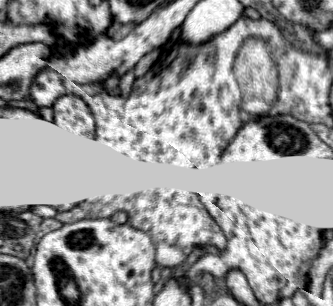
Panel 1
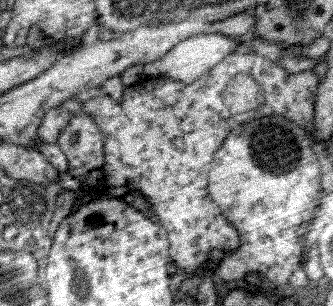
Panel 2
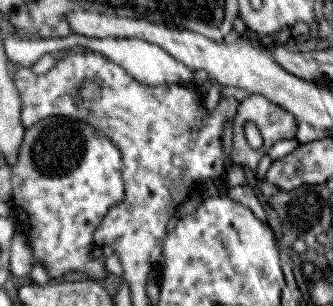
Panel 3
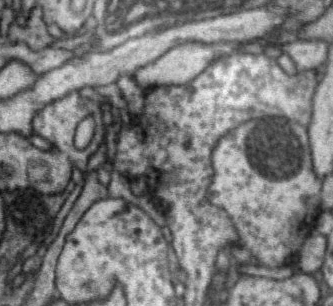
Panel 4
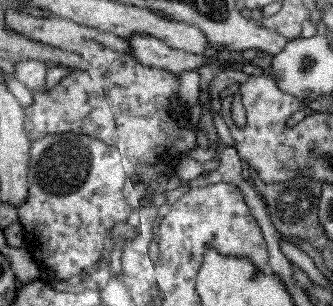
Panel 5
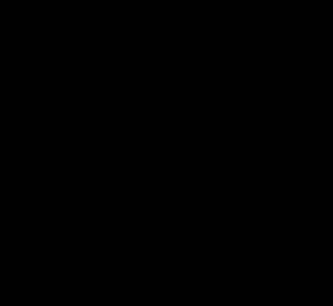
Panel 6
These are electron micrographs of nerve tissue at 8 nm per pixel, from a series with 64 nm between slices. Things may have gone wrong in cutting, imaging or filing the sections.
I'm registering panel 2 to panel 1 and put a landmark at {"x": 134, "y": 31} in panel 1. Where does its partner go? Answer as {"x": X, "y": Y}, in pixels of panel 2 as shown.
{"x": 122, "y": 32}

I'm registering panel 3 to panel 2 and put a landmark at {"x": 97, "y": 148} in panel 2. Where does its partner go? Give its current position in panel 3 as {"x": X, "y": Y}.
{"x": 235, "y": 148}

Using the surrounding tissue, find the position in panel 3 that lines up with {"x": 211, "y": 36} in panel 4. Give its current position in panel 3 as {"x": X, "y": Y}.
{"x": 121, "y": 36}

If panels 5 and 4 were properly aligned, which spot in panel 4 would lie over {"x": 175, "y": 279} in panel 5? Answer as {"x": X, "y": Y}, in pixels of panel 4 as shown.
{"x": 152, "y": 295}

